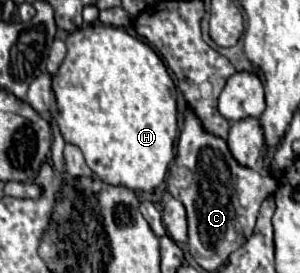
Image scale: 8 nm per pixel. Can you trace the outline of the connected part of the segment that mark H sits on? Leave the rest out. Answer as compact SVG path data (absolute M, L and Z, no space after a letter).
M102 23L84 25L70 33L66 47L66 57L52 81L58 103L56 123L64 141L76 145L84 153L86 165L100 177L100 181L128 187L138 193L156 189L164 181L168 165L174 159L174 139L178 135L176 87L162 59L138 37Z

